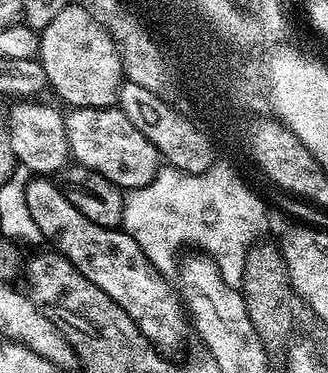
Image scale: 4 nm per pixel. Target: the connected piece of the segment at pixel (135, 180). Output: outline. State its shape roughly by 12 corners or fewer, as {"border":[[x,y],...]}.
{"border":[[118,106],[66,112],[70,154],[124,189],[161,169]]}

